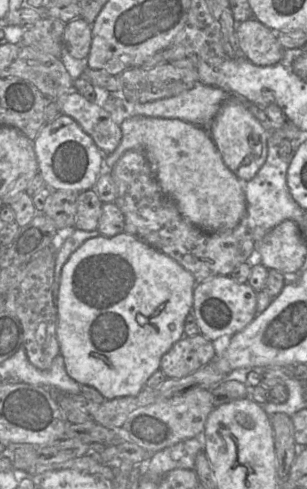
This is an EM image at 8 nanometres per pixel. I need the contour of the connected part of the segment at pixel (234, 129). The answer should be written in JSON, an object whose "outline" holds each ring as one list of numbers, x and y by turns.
{"outline":[[231,98,221,106,209,126,209,135,217,147,224,164,242,182,251,180,266,161,269,132,248,108,238,100]]}

